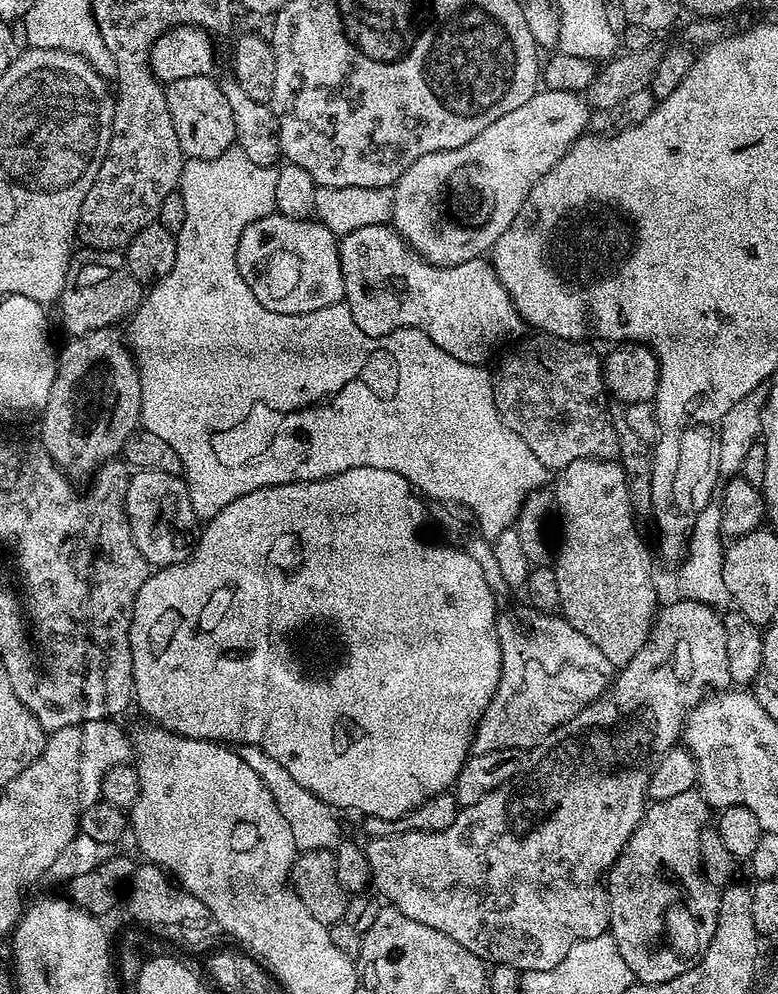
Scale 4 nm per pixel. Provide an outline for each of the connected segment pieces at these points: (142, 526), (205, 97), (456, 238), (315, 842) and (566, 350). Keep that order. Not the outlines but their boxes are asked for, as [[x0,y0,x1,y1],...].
[[126,470,198,569],[166,75,236,160],[391,89,590,268],[239,744,342,852],[492,334,616,470]]

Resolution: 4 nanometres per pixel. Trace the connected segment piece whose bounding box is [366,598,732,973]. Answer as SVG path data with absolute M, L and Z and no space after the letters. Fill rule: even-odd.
M676 598L673 604L668 604L665 608L663 605L656 613L653 630L642 650L638 650L638 654L634 654L634 658L630 658L630 662L615 673L612 683L598 699L587 704L581 712L574 714L574 718L567 720L561 728L555 728L545 740L531 749L527 753L524 767L518 774L514 774L514 778L490 790L490 794L478 798L474 806L461 808L458 818L454 818L447 830L407 832L369 839L366 851L375 891L391 907L402 910L406 918L414 918L414 922L422 922L422 926L434 926L434 930L446 934L446 938L454 938L458 946L466 946L466 950L470 950L470 954L480 960L493 960L493 965L515 968L521 973L549 972L551 968L558 966L558 962L562 962L562 958L566 958L566 954L570 954L570 946L586 938L598 938L609 931L606 877L644 817L650 778L664 755L677 747L689 712L704 699L709 690L724 690L731 684L730 665L726 663L724 616L702 602L683 598Z

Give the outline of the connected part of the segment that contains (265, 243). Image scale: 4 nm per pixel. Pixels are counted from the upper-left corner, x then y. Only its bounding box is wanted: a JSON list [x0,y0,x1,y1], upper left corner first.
[236,214,344,314]

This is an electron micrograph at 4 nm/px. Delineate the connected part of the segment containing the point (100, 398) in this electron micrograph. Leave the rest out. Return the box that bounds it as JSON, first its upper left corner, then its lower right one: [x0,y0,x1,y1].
[38,327,142,478]

